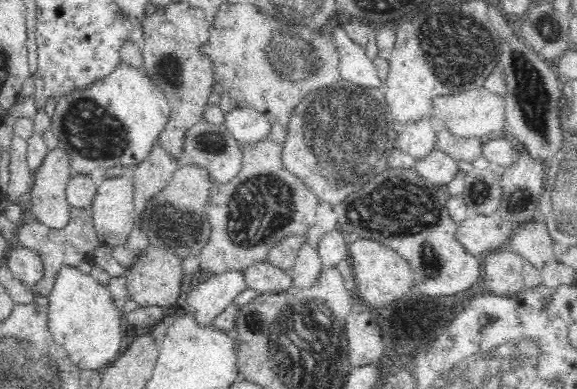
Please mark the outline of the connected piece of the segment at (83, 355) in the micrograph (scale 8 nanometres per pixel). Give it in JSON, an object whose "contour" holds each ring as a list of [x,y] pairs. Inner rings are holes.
{"contour":[[[62,267],[54,281],[54,289],[47,297],[49,330],[55,343],[66,351],[72,364],[81,370],[100,371],[117,357],[124,343],[125,319],[108,289],[100,287],[90,275],[84,275],[74,267]]]}

